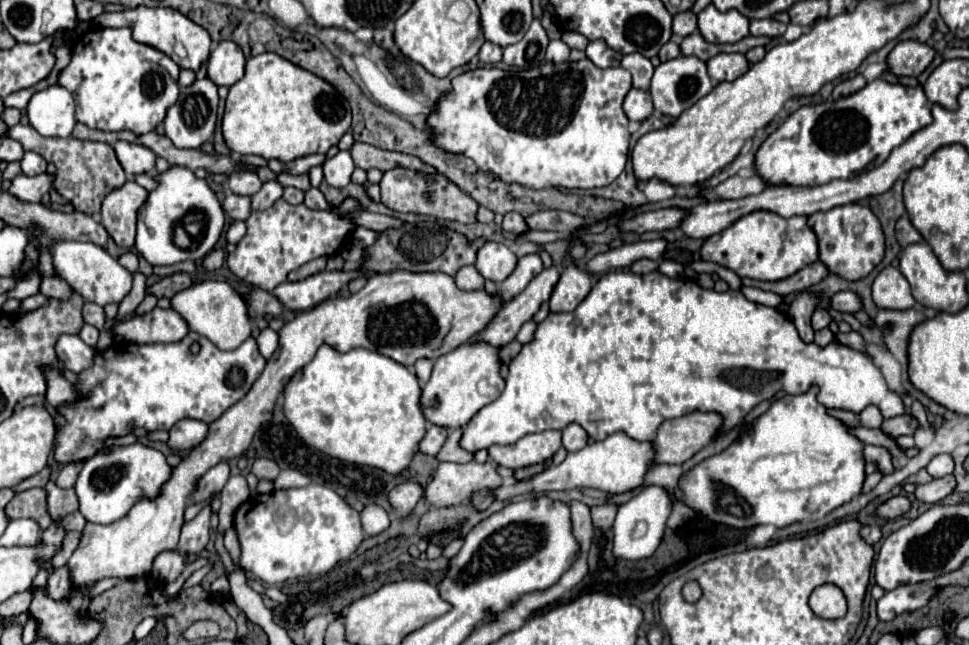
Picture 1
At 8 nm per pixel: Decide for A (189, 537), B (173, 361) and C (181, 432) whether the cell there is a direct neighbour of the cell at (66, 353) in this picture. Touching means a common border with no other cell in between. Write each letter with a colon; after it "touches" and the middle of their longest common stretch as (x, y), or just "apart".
A: apart
B: touches (88, 364)
C: apart

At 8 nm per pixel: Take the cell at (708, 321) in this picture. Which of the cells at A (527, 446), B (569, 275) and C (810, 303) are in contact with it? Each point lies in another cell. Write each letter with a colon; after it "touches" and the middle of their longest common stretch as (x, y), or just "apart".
A: touches (524, 436)
B: touches (577, 305)
C: touches (797, 329)

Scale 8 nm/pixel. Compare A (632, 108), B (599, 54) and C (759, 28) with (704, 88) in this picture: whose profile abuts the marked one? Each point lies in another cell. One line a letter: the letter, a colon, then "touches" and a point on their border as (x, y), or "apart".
A: touches (651, 101)
B: apart
C: apart

